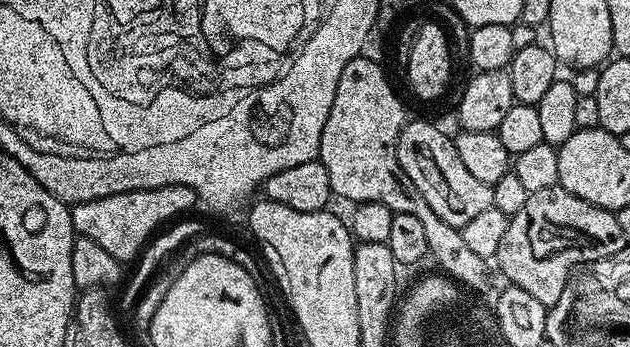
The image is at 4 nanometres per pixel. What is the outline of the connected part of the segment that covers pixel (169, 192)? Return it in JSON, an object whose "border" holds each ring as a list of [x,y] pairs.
{"border":[[[169,185],[155,189],[137,189],[85,201],[70,209],[70,218],[77,236],[92,239],[92,243],[104,247],[108,255],[123,263],[129,263],[145,247],[146,240],[165,221],[188,212],[193,205],[196,205],[196,198],[192,187]]]}

